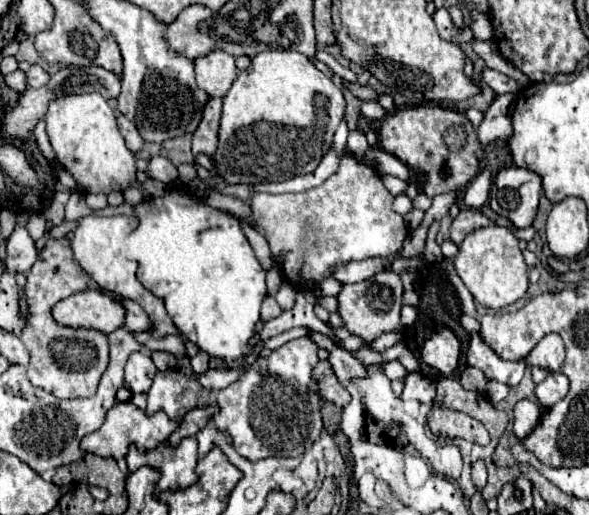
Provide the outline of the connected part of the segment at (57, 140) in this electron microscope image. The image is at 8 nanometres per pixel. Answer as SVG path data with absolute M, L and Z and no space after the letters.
M99 91L55 99L49 103L45 121L59 163L77 179L83 193L89 193L89 189L93 193L127 189L135 181L135 157L125 147L125 141L117 131L115 113Z

